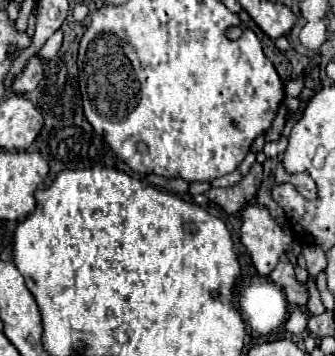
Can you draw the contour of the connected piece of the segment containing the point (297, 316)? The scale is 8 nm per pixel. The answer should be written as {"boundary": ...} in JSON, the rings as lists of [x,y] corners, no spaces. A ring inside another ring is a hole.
{"boundary":[[[293,309],[285,321],[285,329],[295,335],[303,333],[307,329],[307,315],[301,309]]]}

